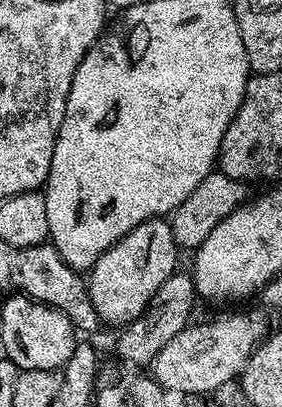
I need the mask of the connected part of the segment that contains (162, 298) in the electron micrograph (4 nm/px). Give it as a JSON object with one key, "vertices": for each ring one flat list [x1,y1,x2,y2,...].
{"vertices":[[180,269,170,277,166,277,166,281,158,285,158,293,154,293,148,310,121,330,124,332,116,343,116,351,120,354,117,356,132,365,151,364,152,358,162,350,163,346,174,341,174,337,178,337,178,333,182,333,182,329,189,326,193,318,192,306,195,303,198,303,196,286,193,285,191,274,187,270]]}

